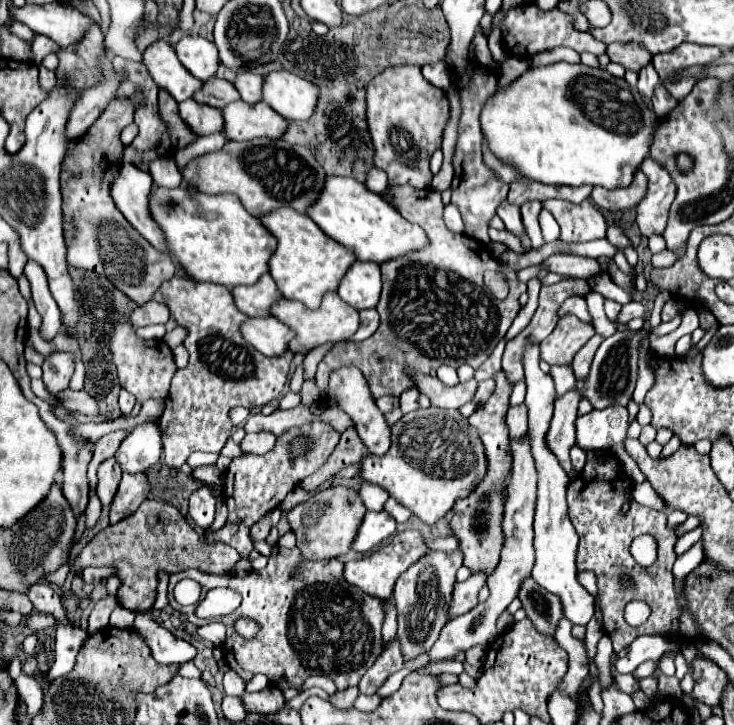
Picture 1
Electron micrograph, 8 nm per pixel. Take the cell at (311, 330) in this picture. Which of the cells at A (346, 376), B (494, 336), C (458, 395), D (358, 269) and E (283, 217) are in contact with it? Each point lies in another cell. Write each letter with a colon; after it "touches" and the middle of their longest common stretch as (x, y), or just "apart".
A: apart
B: touches (341, 341)
C: apart
D: touches (347, 302)
E: touches (308, 306)

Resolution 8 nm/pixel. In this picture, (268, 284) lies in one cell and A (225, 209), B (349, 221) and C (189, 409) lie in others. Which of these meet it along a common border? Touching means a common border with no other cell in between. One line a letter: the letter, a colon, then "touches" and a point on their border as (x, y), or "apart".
A: touches (250, 284)
B: apart
C: touches (237, 306)

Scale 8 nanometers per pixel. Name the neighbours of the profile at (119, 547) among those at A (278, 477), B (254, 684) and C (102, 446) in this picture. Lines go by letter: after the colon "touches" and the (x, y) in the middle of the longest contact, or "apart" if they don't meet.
A: touches (224, 544)
B: apart
C: apart

